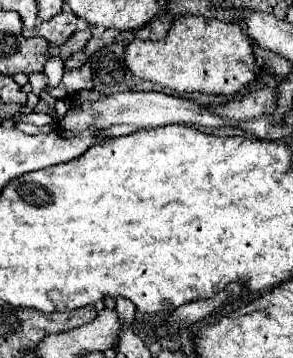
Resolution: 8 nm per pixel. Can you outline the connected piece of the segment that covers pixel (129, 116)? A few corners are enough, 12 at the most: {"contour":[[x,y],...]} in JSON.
{"contour":[[162,92],[72,106],[62,128],[226,126],[206,106]]}

